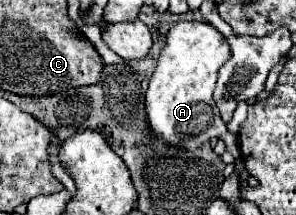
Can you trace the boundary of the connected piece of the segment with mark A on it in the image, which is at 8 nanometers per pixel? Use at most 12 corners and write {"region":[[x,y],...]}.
{"region":[[206,21],[170,27],[146,91],[156,139],[241,157],[214,87],[230,59]]}

